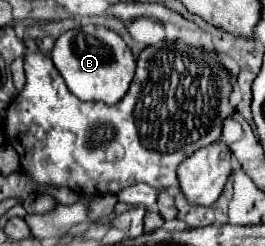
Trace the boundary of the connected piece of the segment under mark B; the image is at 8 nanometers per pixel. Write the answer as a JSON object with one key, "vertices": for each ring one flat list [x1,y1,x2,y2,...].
{"vertices":[[81,26,61,34,53,46,51,58,65,78,71,94,81,100,101,100,105,104,117,104,129,90,135,76,135,58,123,38,103,26]]}

